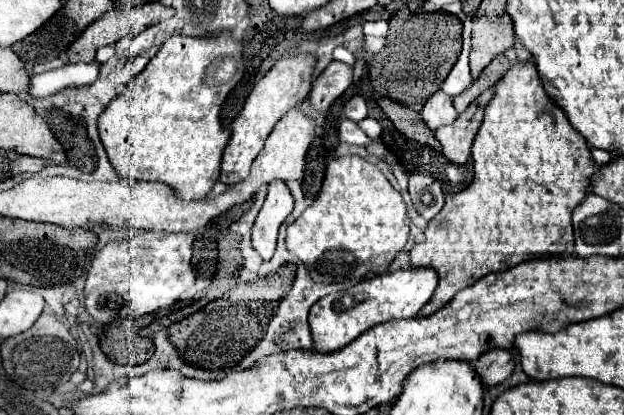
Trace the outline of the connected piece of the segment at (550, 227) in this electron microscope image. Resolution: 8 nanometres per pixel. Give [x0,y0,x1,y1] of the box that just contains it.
[409,59,595,317]

